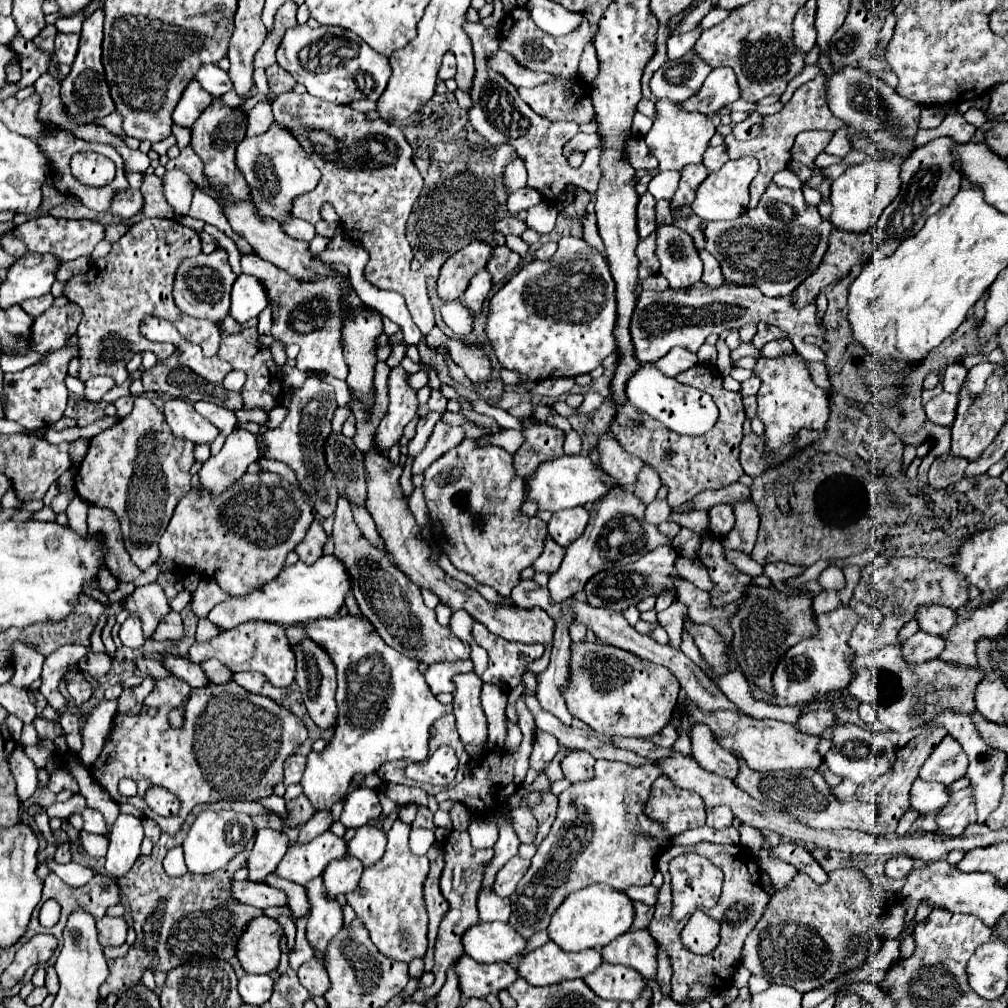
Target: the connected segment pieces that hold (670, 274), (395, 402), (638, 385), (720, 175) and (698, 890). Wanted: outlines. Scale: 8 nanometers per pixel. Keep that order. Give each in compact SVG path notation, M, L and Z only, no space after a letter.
M676 226L658 228L658 258L660 274L674 290L690 288L702 278L702 262L692 238Z
M402 366L392 368L388 376L390 406L376 428L376 444L384 452L388 452L390 446L402 438L402 428L414 418L418 408L416 390L408 384L408 376L410 374Z
M640 364L640 368L626 382L626 396L638 410L648 412L670 430L684 430L684 434L690 436L706 434L718 420L718 408L710 394L676 382L676 378L662 374L654 364Z
M738 158L728 160L720 170L710 172L708 178L698 186L696 198L692 202L692 210L696 216L700 216L704 222L708 220L734 220L748 208L748 186L752 178L756 176L758 162L756 158Z
M682 854L670 862L670 876L672 876L672 910L671 916L680 921L691 915L696 910L706 912L710 910L718 898L720 898L720 886L722 886L722 874L720 868L716 868L708 858L700 854Z

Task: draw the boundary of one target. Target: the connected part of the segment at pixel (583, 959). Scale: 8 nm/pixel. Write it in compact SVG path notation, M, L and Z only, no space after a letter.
M546 942L518 960L516 972L532 986L550 986L564 980L584 978L602 964L598 950L580 950L564 954L554 942Z

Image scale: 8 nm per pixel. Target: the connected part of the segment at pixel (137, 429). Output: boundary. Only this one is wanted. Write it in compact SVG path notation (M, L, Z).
M136 396L134 398L134 410L118 420L112 428L100 432L90 440L88 454L84 456L76 478L74 478L74 488L76 494L86 500L88 504L108 508L112 510L122 526L122 536L124 536L124 546L132 558L132 562L140 568L146 570L156 562L158 552L158 542L160 534L164 534L176 502L192 488L190 486L190 468L194 464L194 444L178 440L170 426L166 424L164 414L146 398L146 396Z

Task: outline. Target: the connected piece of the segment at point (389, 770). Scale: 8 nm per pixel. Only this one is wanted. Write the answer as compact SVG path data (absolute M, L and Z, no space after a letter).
M384 762L384 768L378 768L378 776L384 784L406 784L404 762Z

